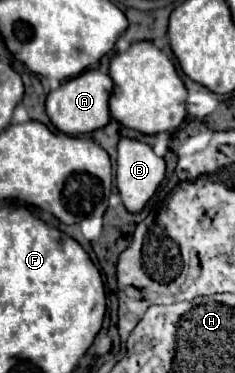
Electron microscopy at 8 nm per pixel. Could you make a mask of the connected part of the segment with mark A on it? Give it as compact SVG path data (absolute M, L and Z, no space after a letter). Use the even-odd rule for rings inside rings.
M85 70L83 74L65 80L57 90L47 94L47 116L51 124L65 134L87 134L97 128L103 128L109 122L109 94L113 80L99 70Z

